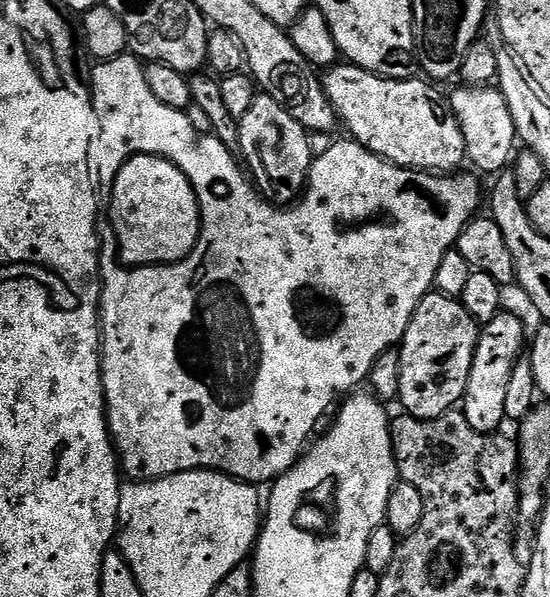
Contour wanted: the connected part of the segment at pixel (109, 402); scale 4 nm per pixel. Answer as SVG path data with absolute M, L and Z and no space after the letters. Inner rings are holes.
M125 52L105 62L97 61L95 65L96 67L93 70L91 67L90 70L92 111L100 125L98 145L94 150L95 181L101 187L111 187L116 173L128 158L136 154L163 155L189 178L200 205L200 239L187 258L171 265L129 268L121 264L118 261L114 227L108 220L101 221L98 226L102 279L100 370L104 374L108 433L112 435L123 473L127 477L129 474L129 479L132 480L151 480L187 470L218 470L222 474L229 474L231 478L239 478L241 482L271 484L300 461L310 439L317 433L316 425L323 420L324 413L332 405L335 407L345 396L363 387L360 385L368 382L368 373L372 371L382 352L399 347L403 343L412 313L436 285L436 273L438 264L442 264L442 256L446 256L446 252L455 247L465 224L472 221L479 211L476 209L480 206L480 190L476 187L475 180L464 174L465 172L445 176L440 172L407 170L405 166L395 166L393 162L387 162L385 158L370 152L361 142L336 140L333 141L330 152L322 152L313 157L308 173L308 185L304 187L302 197L281 208L261 195L259 189L250 181L249 175L242 169L237 155L228 150L226 144L219 142L215 134L199 134L194 124L190 124L185 111L166 108L166 104L154 97L154 92L150 92L150 84L146 84L145 63L135 54Z

